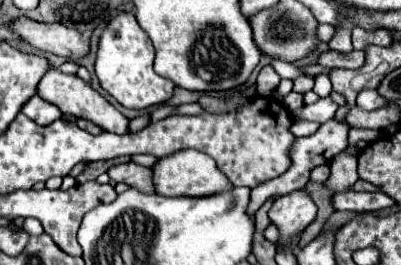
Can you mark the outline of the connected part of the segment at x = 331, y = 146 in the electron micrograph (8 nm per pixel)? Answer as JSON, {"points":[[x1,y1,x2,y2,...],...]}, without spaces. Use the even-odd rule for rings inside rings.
{"points":[[327,121,323,123,313,135,309,137,301,137,295,141,295,145,291,147,291,167,287,169,287,173,281,173,279,177,273,177,271,181,263,181,257,187,251,189,251,201,247,205,247,213,251,217,255,217,255,213,259,211,259,207,273,195,287,195,291,191,303,189,305,183,309,181,309,173,313,167,317,165,325,165,333,159,333,155,337,155,337,151,345,149,345,135,349,133,349,127,343,121]]}

